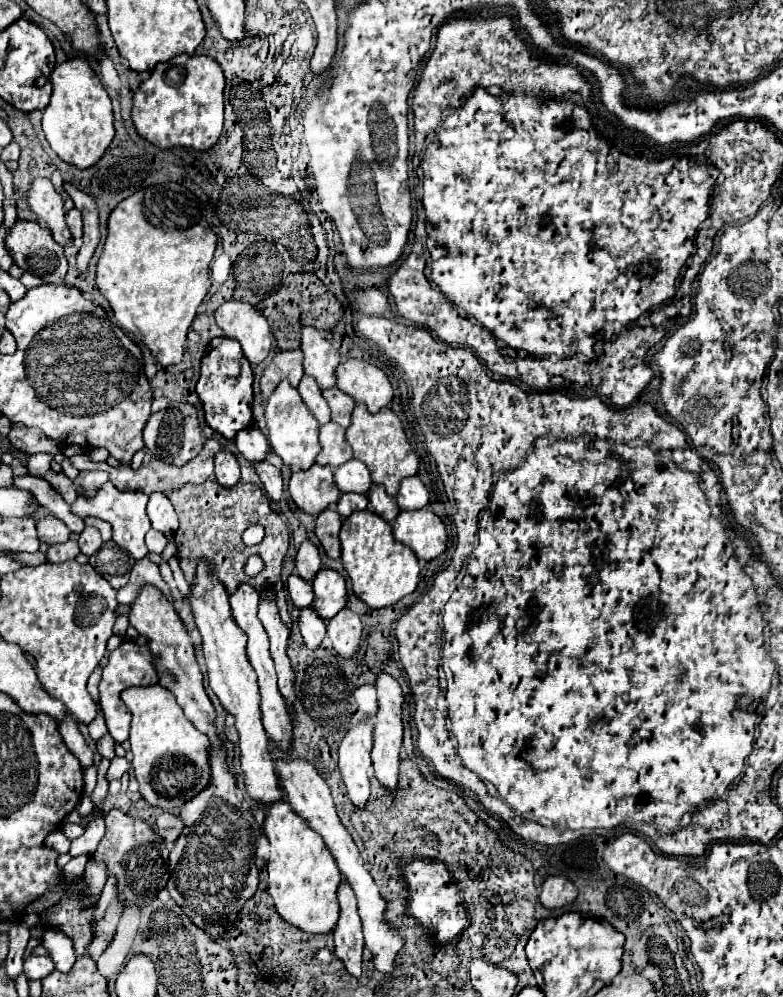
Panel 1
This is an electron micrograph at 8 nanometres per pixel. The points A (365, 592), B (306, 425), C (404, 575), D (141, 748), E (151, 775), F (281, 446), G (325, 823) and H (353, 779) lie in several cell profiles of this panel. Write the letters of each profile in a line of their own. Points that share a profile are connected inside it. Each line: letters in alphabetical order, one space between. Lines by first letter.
A C
B F
D E
G
H

